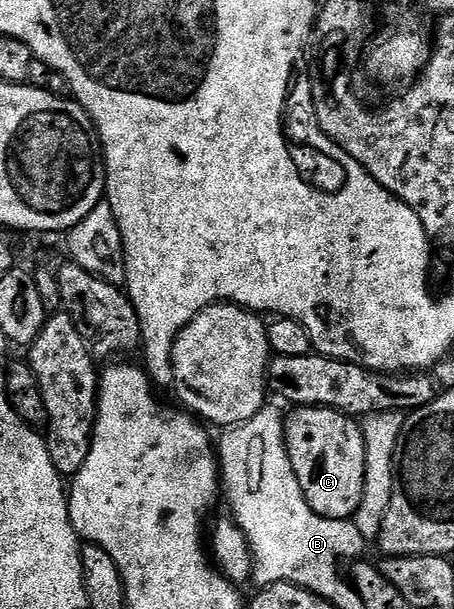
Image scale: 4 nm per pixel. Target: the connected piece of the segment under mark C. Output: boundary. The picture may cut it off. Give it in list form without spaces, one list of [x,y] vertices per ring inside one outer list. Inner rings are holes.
[[[297,407],[292,412],[285,417],[285,446],[307,503],[327,519],[350,520],[360,506],[364,491],[364,435],[361,434],[360,424],[334,409]]]

